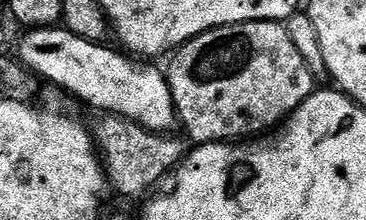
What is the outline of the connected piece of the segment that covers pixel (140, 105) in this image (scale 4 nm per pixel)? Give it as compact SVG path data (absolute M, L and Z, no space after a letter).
M65 26L37 28L28 31L26 35L19 44L17 59L36 77L44 76L49 83L64 88L69 95L84 100L89 107L100 108L100 113L123 116L151 132L167 134L172 131L171 127L176 127L173 94L162 67L142 64L139 61L142 59L132 58L122 51L114 52L106 48L106 43L77 38L77 34Z

